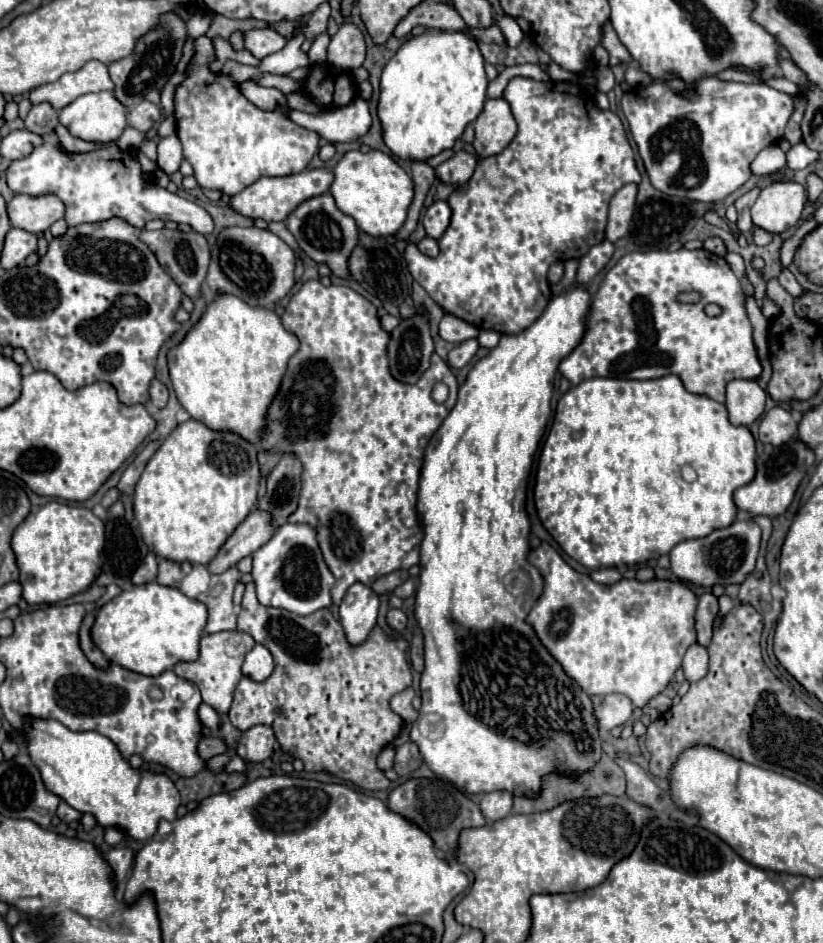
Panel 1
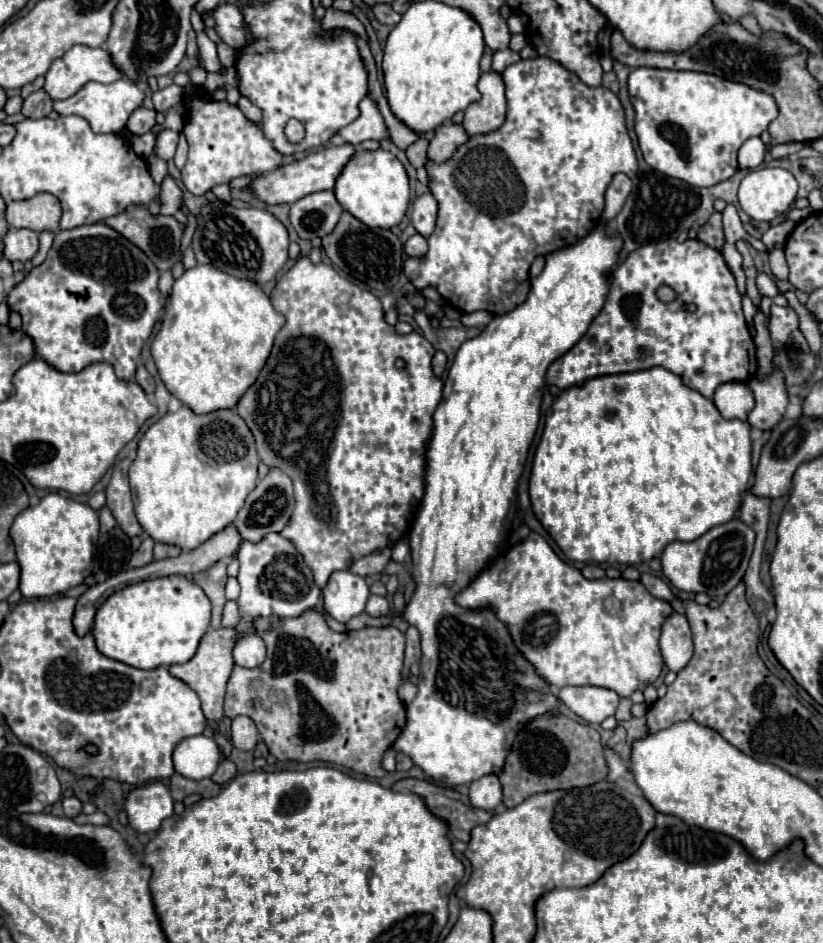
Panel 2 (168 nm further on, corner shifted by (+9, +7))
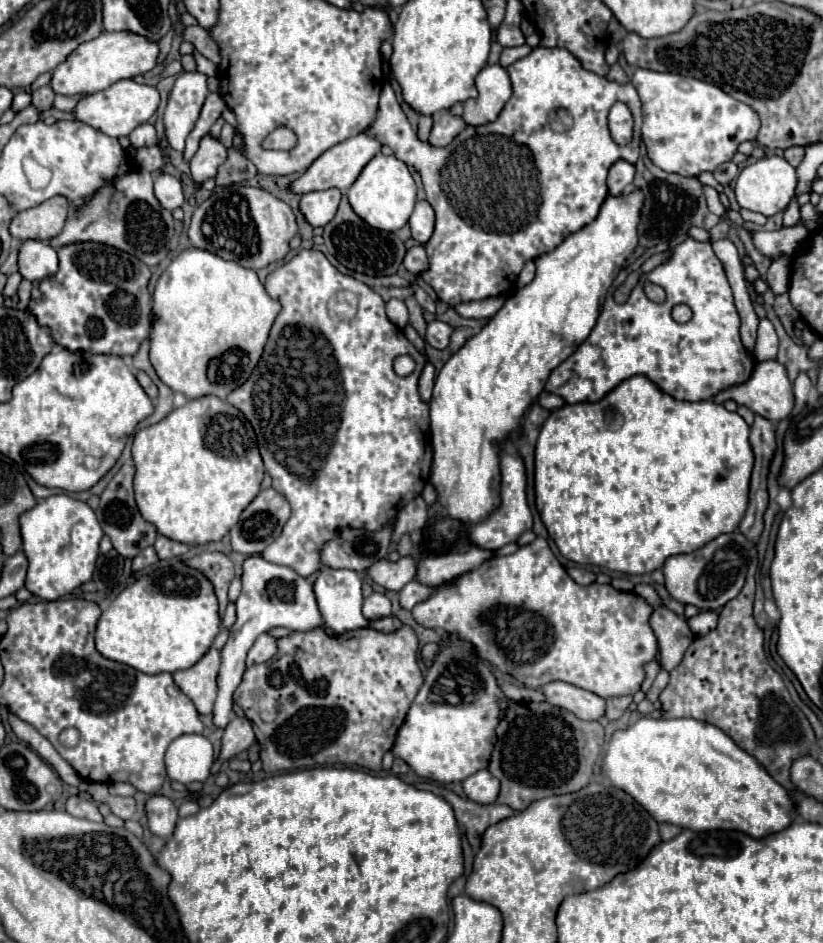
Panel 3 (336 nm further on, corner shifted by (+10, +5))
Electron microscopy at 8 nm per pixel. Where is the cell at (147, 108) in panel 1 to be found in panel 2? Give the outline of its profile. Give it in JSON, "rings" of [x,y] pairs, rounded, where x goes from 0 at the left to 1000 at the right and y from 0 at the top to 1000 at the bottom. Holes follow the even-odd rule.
{"rings":[[[174,112],[166,115],[166,117],[159,121],[157,129],[154,129],[157,140],[159,140],[159,142],[166,142],[166,144],[183,140],[186,134],[188,134],[188,117],[179,117],[179,115],[174,115]]]}

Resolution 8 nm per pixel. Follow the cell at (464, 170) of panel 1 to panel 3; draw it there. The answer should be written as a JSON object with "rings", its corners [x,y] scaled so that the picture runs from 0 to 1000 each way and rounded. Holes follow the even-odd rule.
{"rings":[[[539,119],[527,125],[527,136],[522,140],[522,153],[530,157],[544,155],[561,138],[566,136],[566,129],[557,123],[549,123],[547,119]]]}

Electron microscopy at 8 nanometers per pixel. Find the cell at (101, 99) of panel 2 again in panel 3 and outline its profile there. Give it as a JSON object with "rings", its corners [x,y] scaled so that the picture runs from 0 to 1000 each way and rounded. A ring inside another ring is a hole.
{"rings":[[[143,85],[134,93],[100,104],[92,110],[90,123],[92,123],[92,127],[109,131],[112,136],[117,136],[136,146],[146,146],[146,144],[156,144],[168,131],[180,129],[182,123],[190,119],[192,110],[194,110],[194,100],[187,91],[168,89],[163,85]]]}

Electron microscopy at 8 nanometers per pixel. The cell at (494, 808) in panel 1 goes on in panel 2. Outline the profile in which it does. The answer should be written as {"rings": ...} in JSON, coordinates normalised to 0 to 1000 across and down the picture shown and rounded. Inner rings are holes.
{"rings":[[[592,821],[570,831],[572,855],[584,859],[601,859],[609,853],[609,831],[601,821]]]}

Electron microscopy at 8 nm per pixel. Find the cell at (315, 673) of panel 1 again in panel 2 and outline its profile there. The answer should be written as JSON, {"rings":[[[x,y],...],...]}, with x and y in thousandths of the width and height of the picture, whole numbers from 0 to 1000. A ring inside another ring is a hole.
{"rings":[[[371,649],[363,655],[349,655],[344,657],[324,657],[324,655],[315,655],[310,660],[310,668],[312,672],[322,679],[324,683],[324,698],[322,702],[312,708],[312,710],[283,710],[281,719],[276,723],[276,736],[273,736],[273,751],[271,757],[276,761],[286,761],[290,757],[303,759],[317,774],[317,783],[327,793],[327,800],[334,802],[337,806],[356,806],[356,808],[400,808],[400,810],[409,810],[409,812],[419,812],[426,814],[436,821],[451,823],[451,825],[465,825],[470,819],[463,812],[465,800],[475,793],[475,789],[480,787],[480,783],[487,778],[487,774],[492,772],[492,747],[485,740],[482,732],[485,727],[492,725],[490,721],[490,696],[492,696],[492,674],[480,666],[480,664],[465,664],[465,666],[441,666],[441,668],[429,668],[429,670],[405,670],[392,653],[388,649]]]}

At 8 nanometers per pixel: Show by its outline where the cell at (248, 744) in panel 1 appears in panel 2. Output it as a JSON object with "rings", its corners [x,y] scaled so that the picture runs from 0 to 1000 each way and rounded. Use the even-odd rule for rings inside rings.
{"rings":[[[288,759],[281,768],[281,785],[288,795],[307,795],[315,783],[312,770],[303,759]]]}

